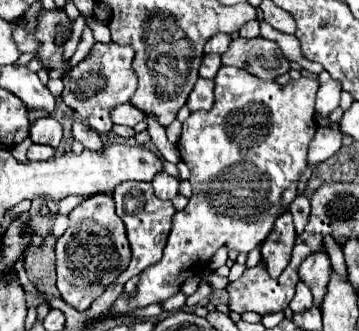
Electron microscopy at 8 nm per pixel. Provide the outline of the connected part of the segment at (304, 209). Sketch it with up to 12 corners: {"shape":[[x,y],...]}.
{"shape":[[296,196],[289,210],[297,234],[303,232],[311,213],[310,201]]}

